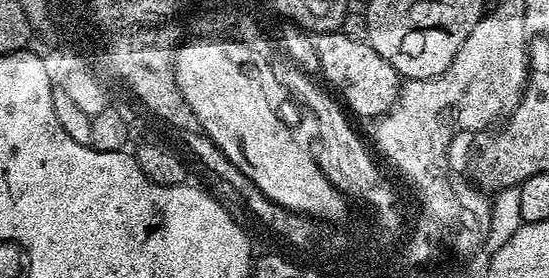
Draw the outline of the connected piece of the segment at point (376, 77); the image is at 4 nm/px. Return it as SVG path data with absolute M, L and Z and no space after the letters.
M321 33L314 38L315 53L319 56L319 65L327 76L330 88L343 96L342 104L359 117L378 119L384 113L390 113L399 97L401 78L389 62L381 59L377 51L367 41L354 41L342 33Z

